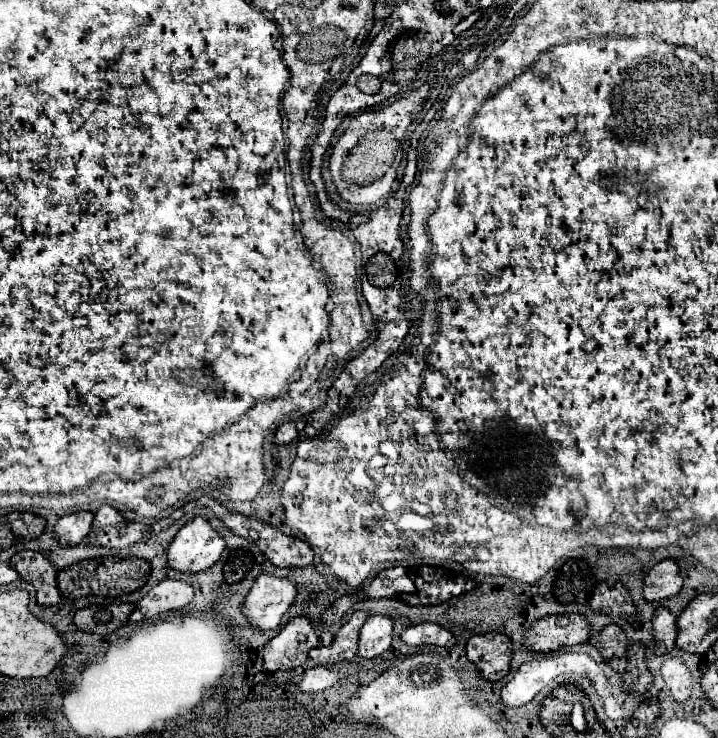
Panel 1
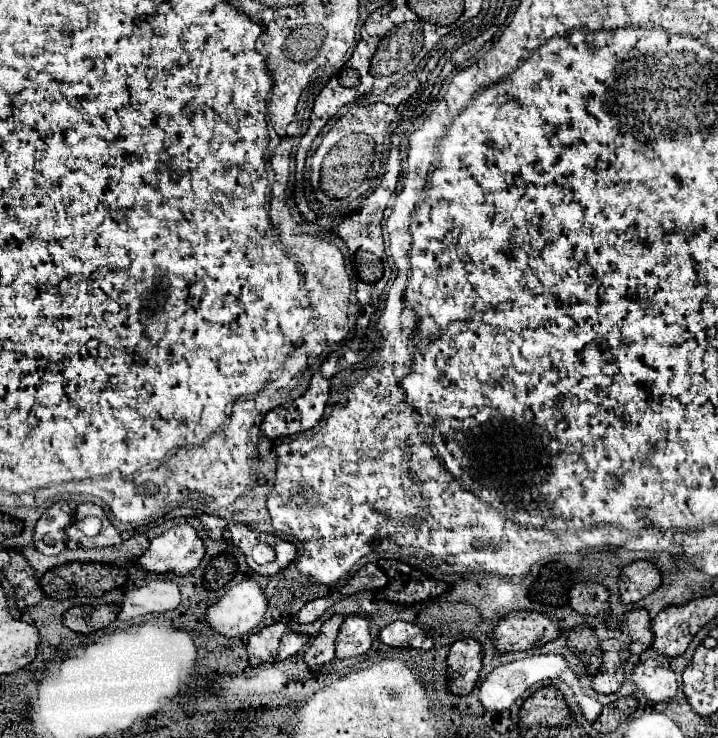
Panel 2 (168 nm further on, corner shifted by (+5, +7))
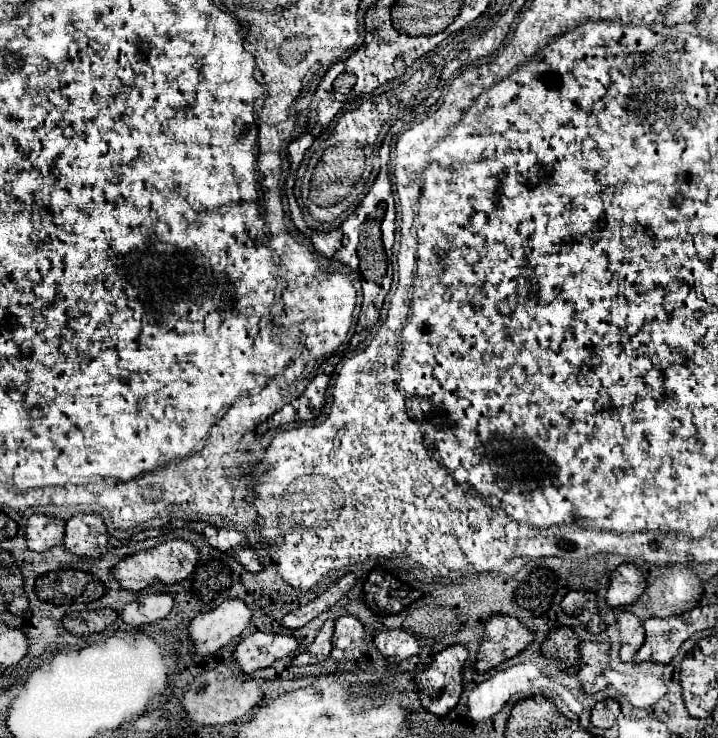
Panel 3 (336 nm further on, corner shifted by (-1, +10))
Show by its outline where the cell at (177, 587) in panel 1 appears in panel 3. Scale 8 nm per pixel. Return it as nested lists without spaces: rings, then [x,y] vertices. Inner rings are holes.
[[[147,594],[137,602],[129,602],[123,608],[123,622],[129,626],[151,624],[165,618],[173,608],[173,598],[169,594]]]

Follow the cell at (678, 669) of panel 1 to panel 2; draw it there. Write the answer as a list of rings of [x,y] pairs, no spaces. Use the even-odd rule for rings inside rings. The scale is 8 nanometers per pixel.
[[[647,659],[637,665],[631,679],[649,697],[649,701],[661,703],[677,695],[677,677],[669,665],[659,663],[659,659]]]

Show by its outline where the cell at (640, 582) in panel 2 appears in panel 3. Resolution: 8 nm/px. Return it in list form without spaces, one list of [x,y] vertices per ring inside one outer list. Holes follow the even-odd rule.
[[[621,564],[609,580],[609,590],[607,590],[607,604],[611,608],[627,606],[635,602],[645,590],[645,578],[639,572],[637,566],[633,564]]]

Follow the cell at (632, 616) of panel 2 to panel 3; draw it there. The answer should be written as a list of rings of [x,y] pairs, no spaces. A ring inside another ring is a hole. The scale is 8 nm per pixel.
[[[619,612],[617,614],[617,624],[619,624],[619,638],[621,638],[621,648],[619,648],[619,658],[623,662],[631,662],[635,652],[641,648],[645,632],[643,632],[643,622],[629,612]]]

